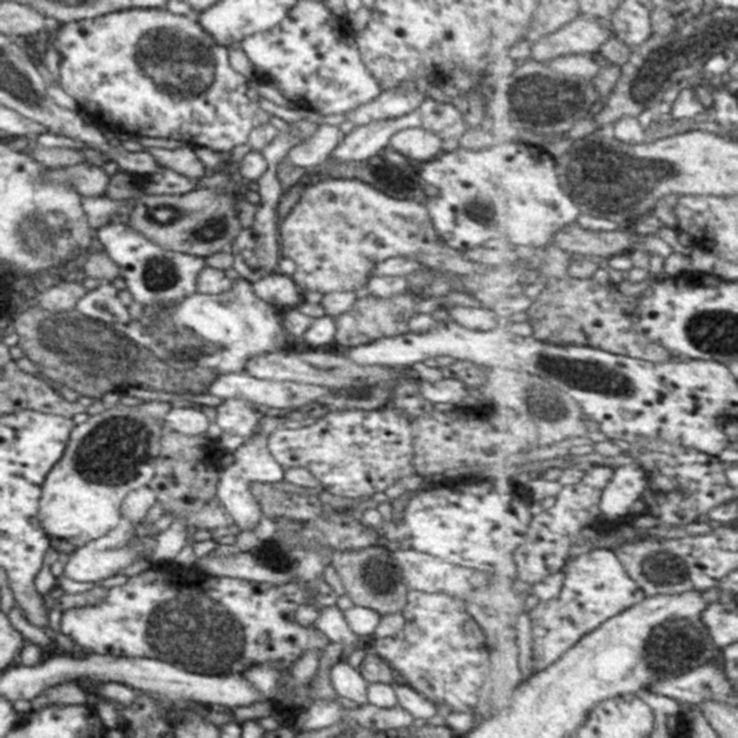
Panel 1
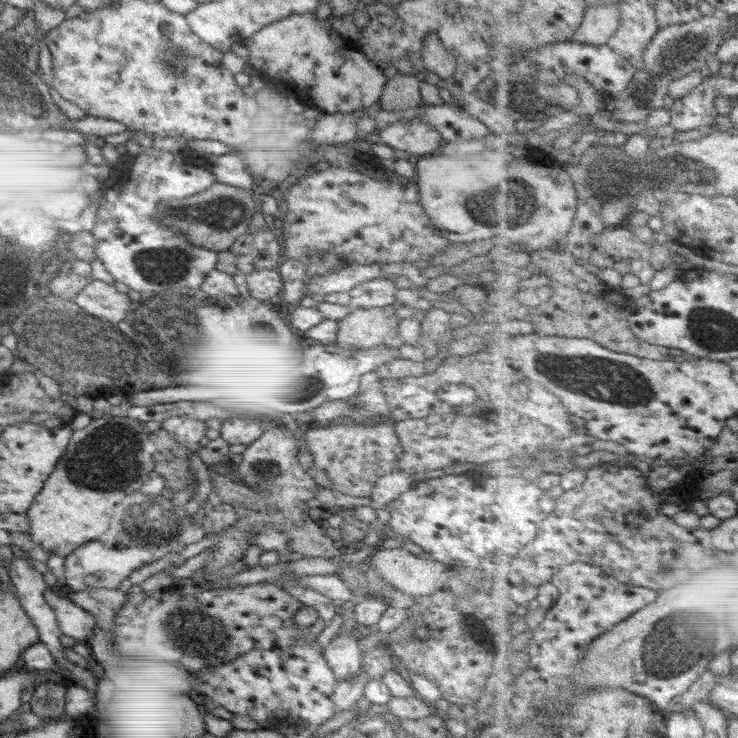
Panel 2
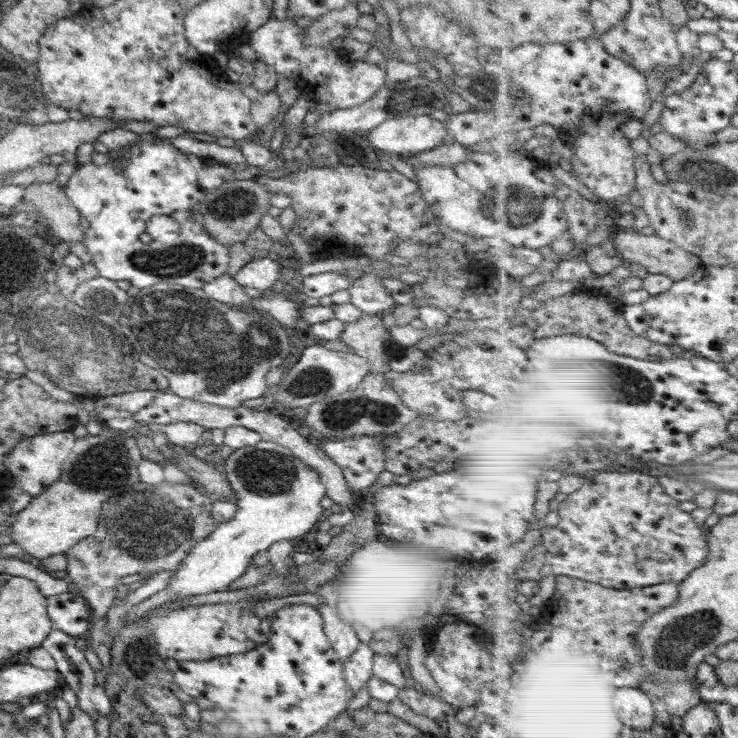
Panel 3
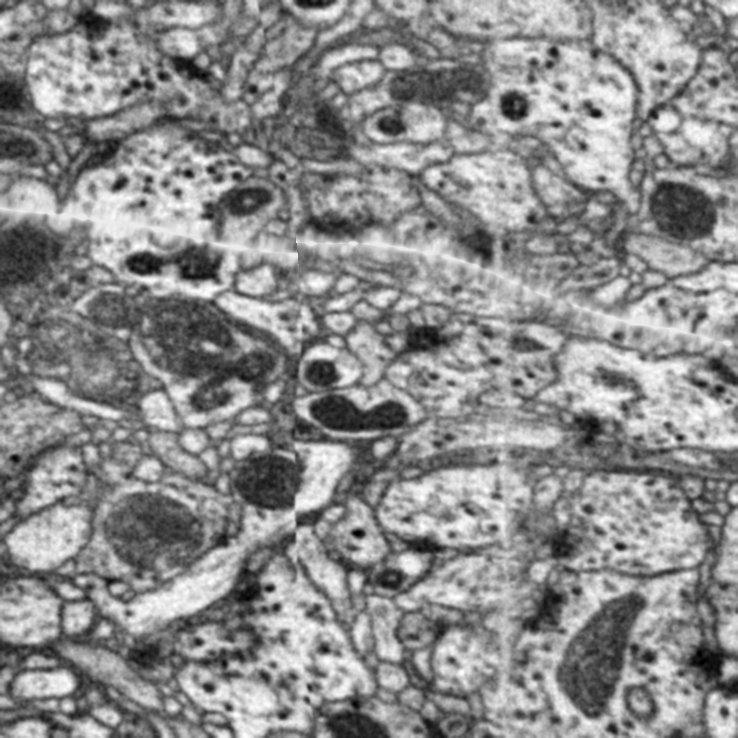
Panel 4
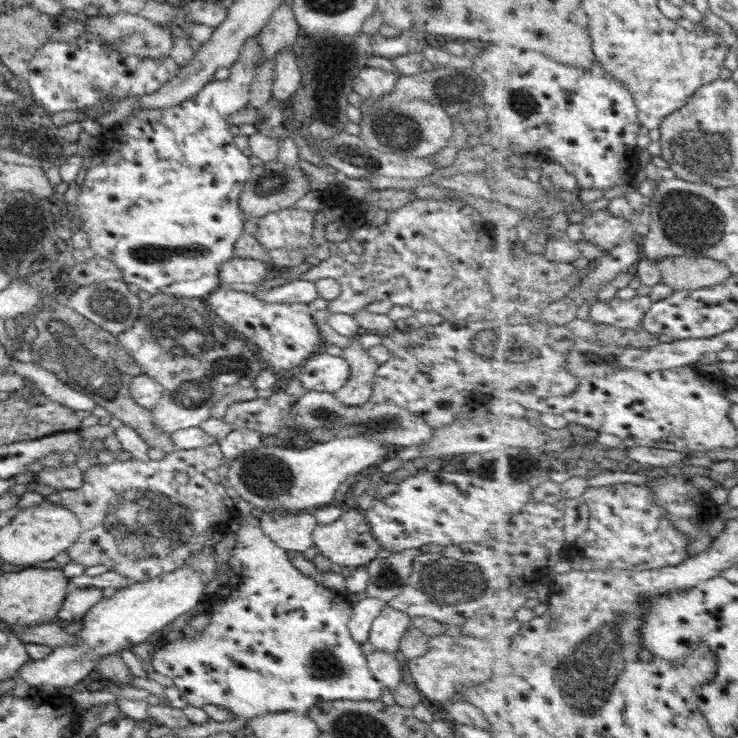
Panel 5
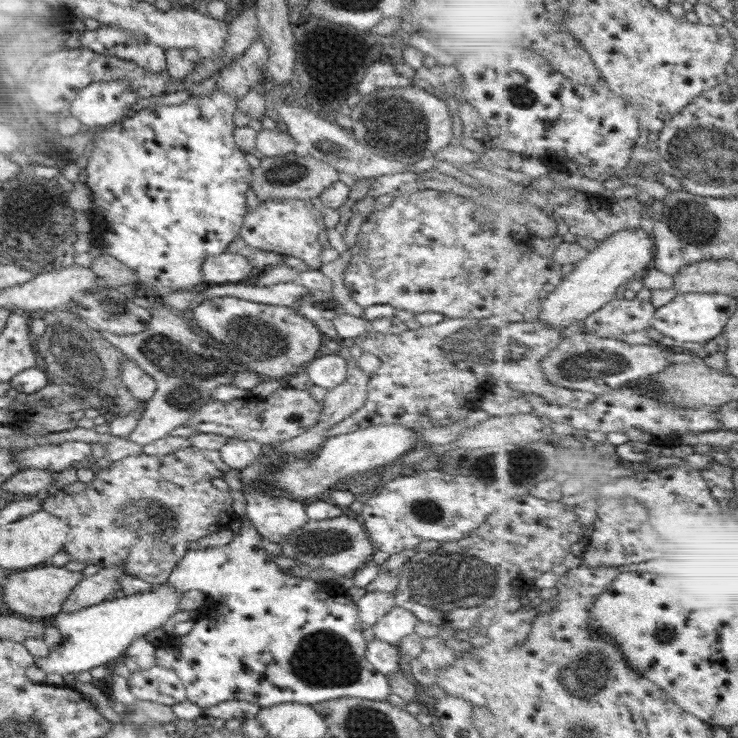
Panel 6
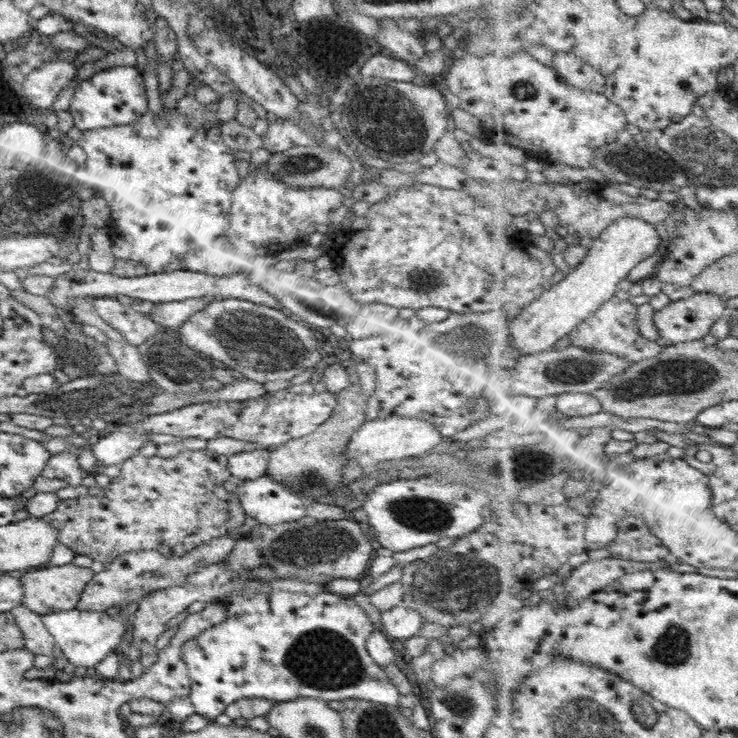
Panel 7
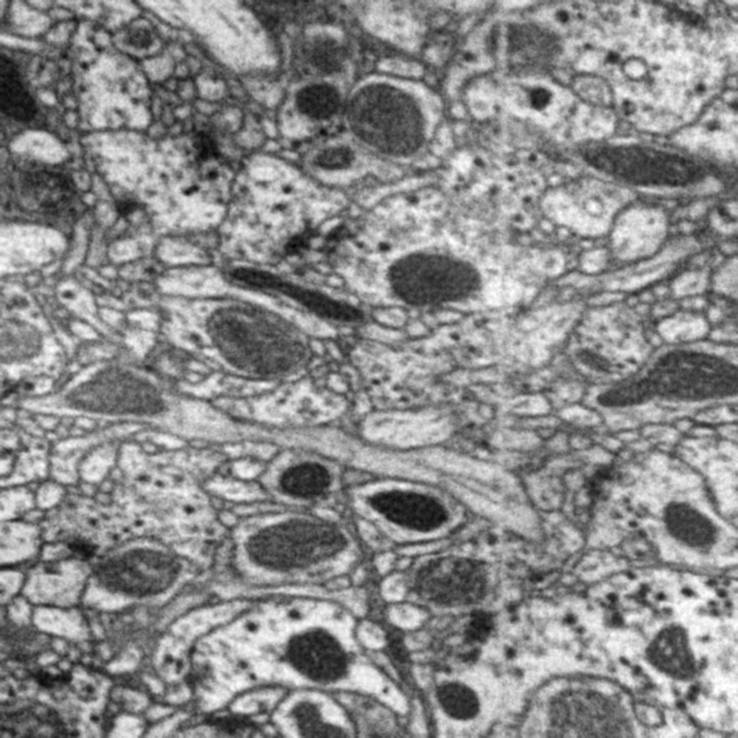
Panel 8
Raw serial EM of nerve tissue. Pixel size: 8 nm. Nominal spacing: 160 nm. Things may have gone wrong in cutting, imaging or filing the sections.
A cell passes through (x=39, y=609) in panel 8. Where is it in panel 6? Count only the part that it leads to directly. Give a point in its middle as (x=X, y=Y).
(x=101, y=633)

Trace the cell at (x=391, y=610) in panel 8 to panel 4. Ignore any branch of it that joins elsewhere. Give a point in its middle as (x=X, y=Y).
(x=385, y=617)

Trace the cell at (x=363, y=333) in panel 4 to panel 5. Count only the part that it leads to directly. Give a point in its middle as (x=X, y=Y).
(x=362, y=368)

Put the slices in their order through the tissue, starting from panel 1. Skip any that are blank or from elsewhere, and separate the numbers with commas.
1, 2, 3, 4, 5, 6, 7, 8

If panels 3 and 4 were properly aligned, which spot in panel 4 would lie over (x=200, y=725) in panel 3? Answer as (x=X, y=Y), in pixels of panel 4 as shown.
(x=205, y=733)

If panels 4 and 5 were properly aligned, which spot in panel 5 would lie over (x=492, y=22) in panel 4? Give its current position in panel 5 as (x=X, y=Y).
(x=497, y=30)

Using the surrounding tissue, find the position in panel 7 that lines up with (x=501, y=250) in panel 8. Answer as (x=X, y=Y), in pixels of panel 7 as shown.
(x=497, y=248)

